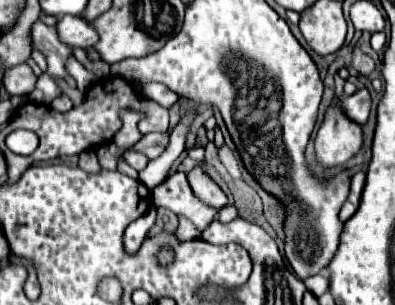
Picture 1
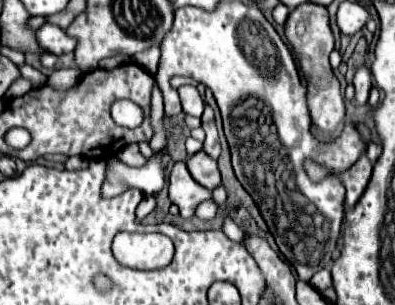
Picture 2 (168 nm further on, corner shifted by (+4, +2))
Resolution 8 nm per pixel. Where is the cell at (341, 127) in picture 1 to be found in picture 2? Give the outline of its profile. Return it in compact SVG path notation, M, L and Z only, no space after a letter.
M305 2L297 6L287 18L285 34L299 56L299 68L307 80L307 106L311 112L311 120L323 134L333 134L345 120L345 100L341 96L339 82L329 66L329 54L333 52L335 38L331 32L327 8L313 2Z

